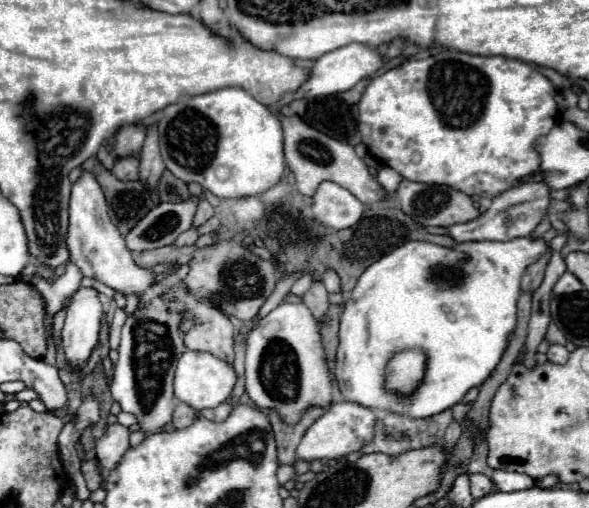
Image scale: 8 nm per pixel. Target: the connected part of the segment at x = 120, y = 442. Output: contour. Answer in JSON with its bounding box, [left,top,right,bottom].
[96,424,130,472]

